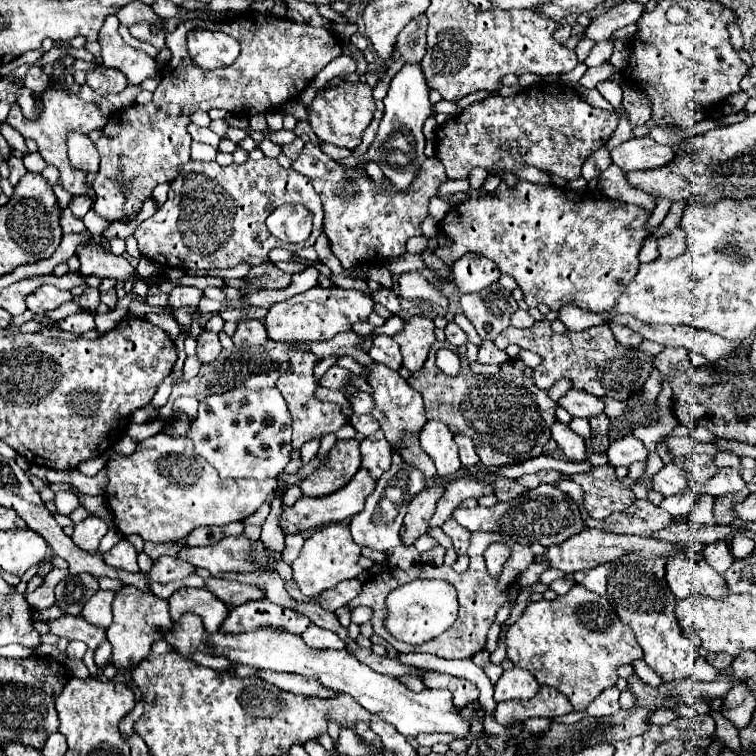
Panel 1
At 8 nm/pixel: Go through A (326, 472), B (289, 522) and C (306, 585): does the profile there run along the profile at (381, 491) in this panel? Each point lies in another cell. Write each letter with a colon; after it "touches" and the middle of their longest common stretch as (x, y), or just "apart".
A: apart
B: touches (365, 500)
C: touches (352, 537)

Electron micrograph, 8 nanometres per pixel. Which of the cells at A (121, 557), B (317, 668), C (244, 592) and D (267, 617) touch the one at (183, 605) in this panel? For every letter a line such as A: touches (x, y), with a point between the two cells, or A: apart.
A: apart
B: touches (199, 618)
C: touches (214, 596)
D: touches (222, 621)

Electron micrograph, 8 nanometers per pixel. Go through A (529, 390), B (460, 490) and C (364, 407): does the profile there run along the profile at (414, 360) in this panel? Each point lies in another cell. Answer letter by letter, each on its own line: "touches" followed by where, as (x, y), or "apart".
A: touches (425, 359)
B: apart
C: apart

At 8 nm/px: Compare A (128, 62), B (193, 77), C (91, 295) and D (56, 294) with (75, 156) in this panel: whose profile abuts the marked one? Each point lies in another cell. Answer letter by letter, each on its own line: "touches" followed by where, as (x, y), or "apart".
A: apart
B: touches (99, 157)
C: apart
D: apart

